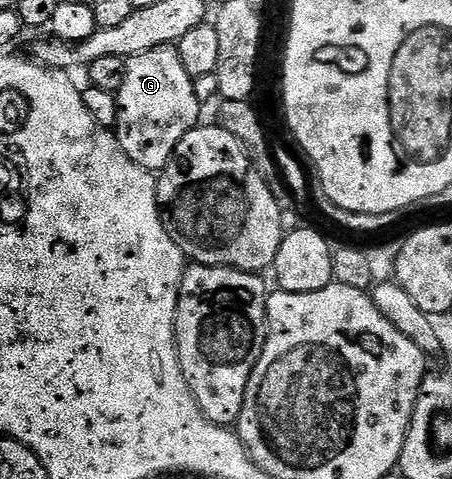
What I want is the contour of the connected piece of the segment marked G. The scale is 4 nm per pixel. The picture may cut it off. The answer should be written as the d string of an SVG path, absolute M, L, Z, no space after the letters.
M166 44L157 46L157 50L145 50L145 54L132 56L127 61L125 82L117 95L119 113L113 131L121 150L145 171L162 172L181 138L200 123L201 105L195 93L195 82L185 74L185 66L181 66L178 47Z

